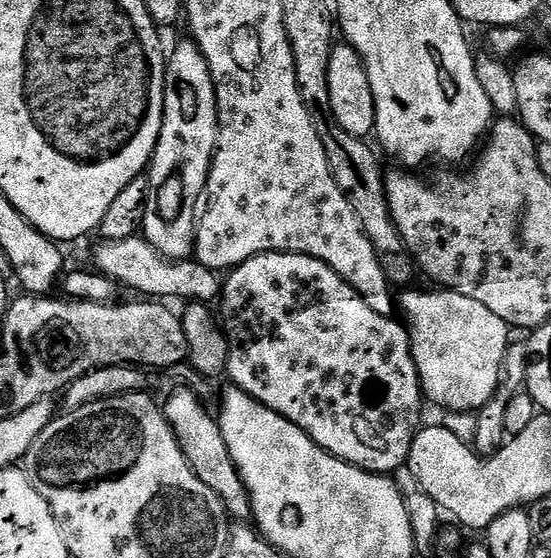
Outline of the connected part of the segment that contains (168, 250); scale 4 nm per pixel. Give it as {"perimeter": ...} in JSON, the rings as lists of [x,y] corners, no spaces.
{"perimeter":[[[185,38],[168,53],[165,61],[165,109],[163,126],[159,134],[157,148],[147,169],[149,196],[145,200],[144,239],[159,254],[169,260],[187,260],[194,255],[193,243],[197,233],[197,202],[201,199],[209,171],[213,165],[213,155],[217,149],[217,95],[211,78],[211,70],[192,39]]]}

